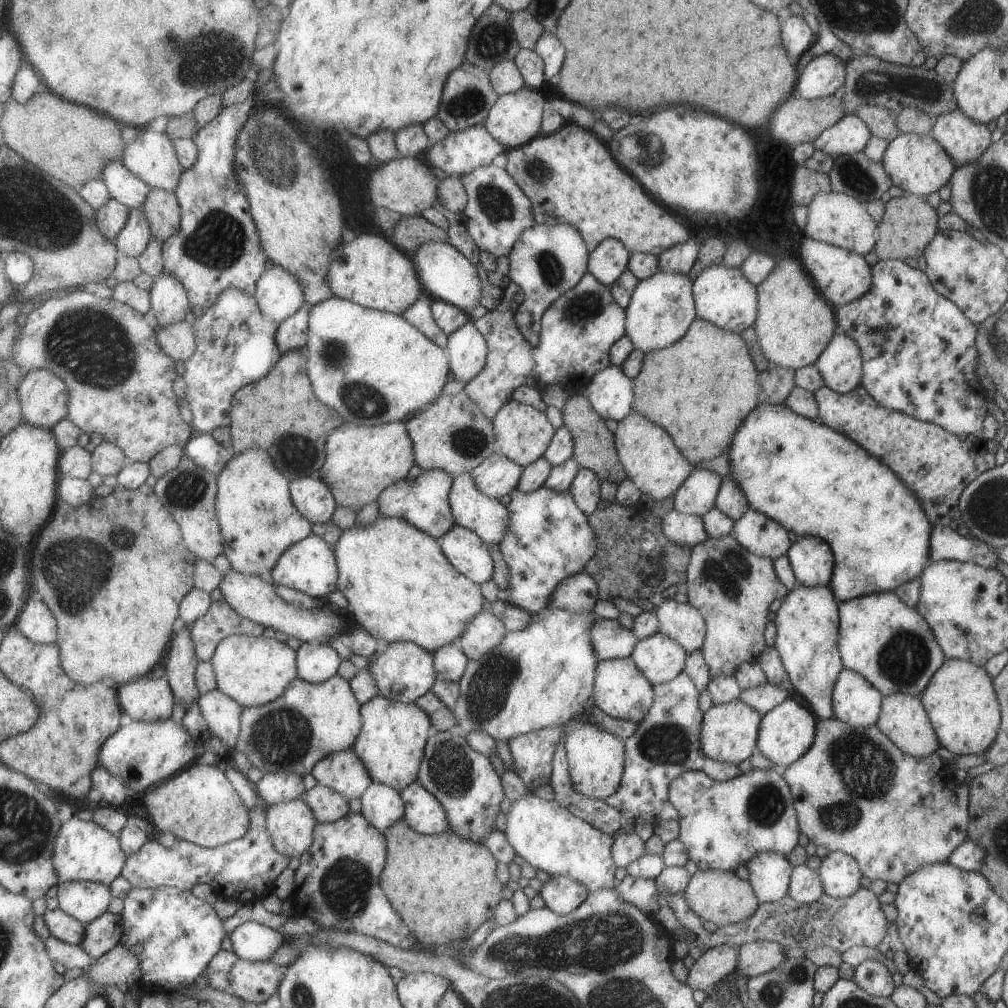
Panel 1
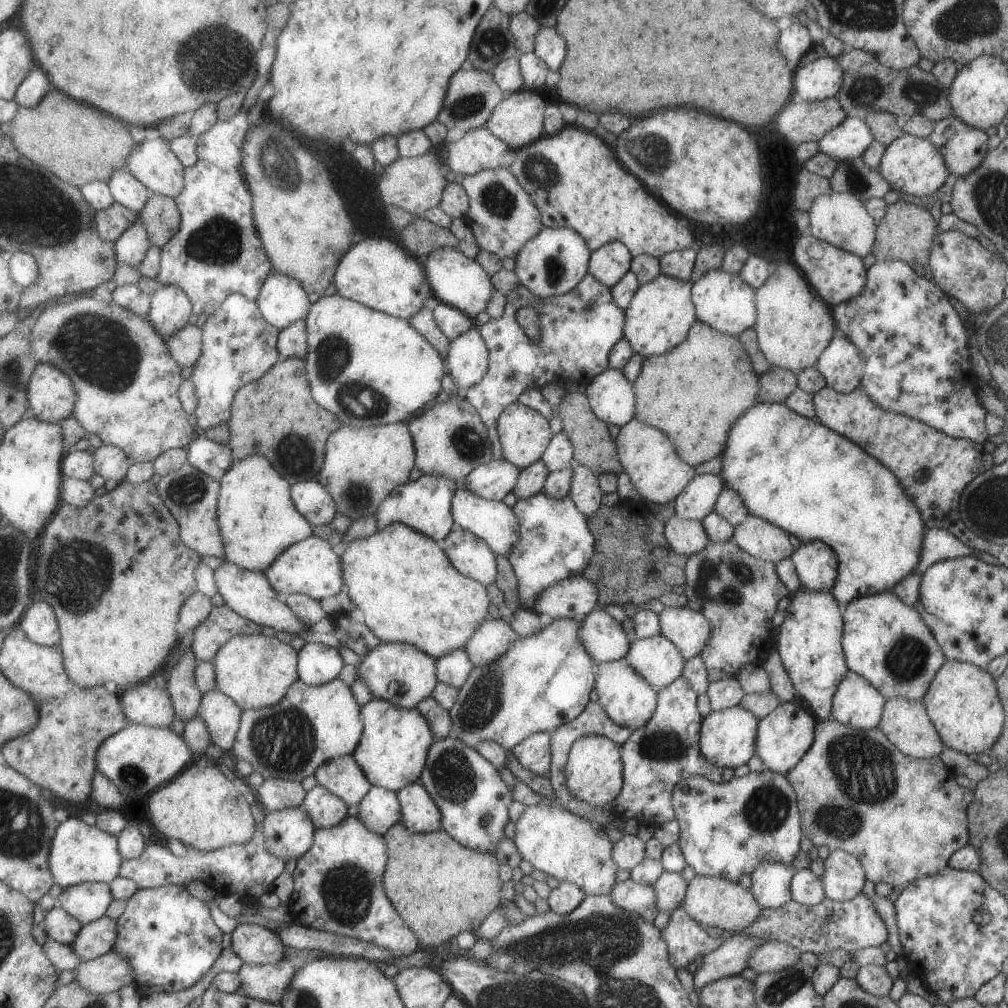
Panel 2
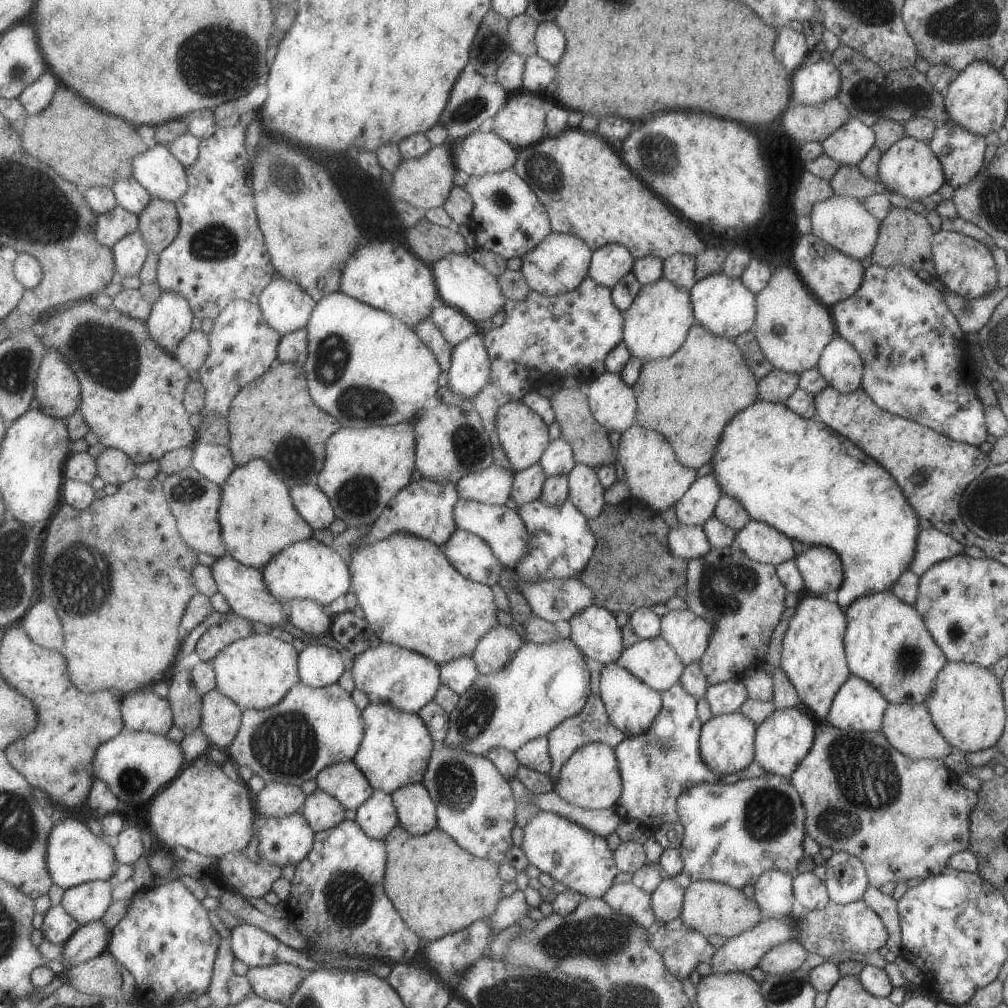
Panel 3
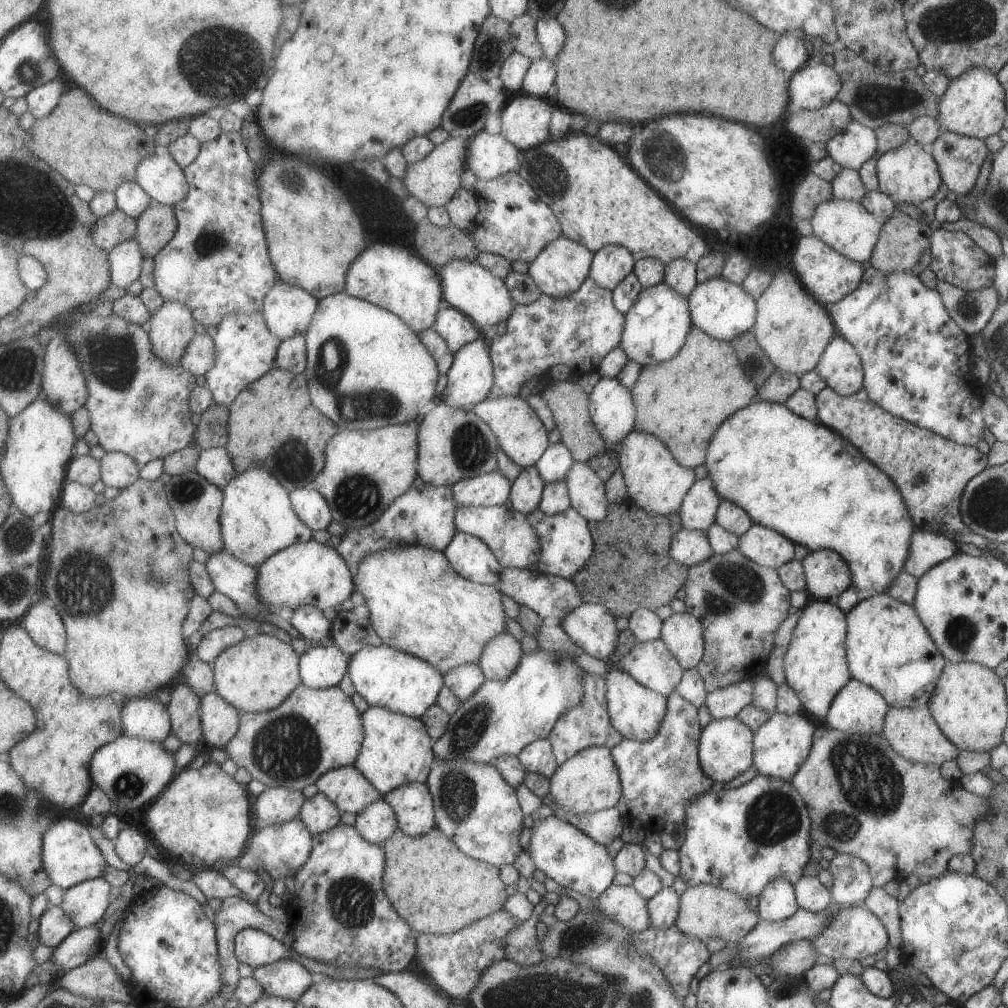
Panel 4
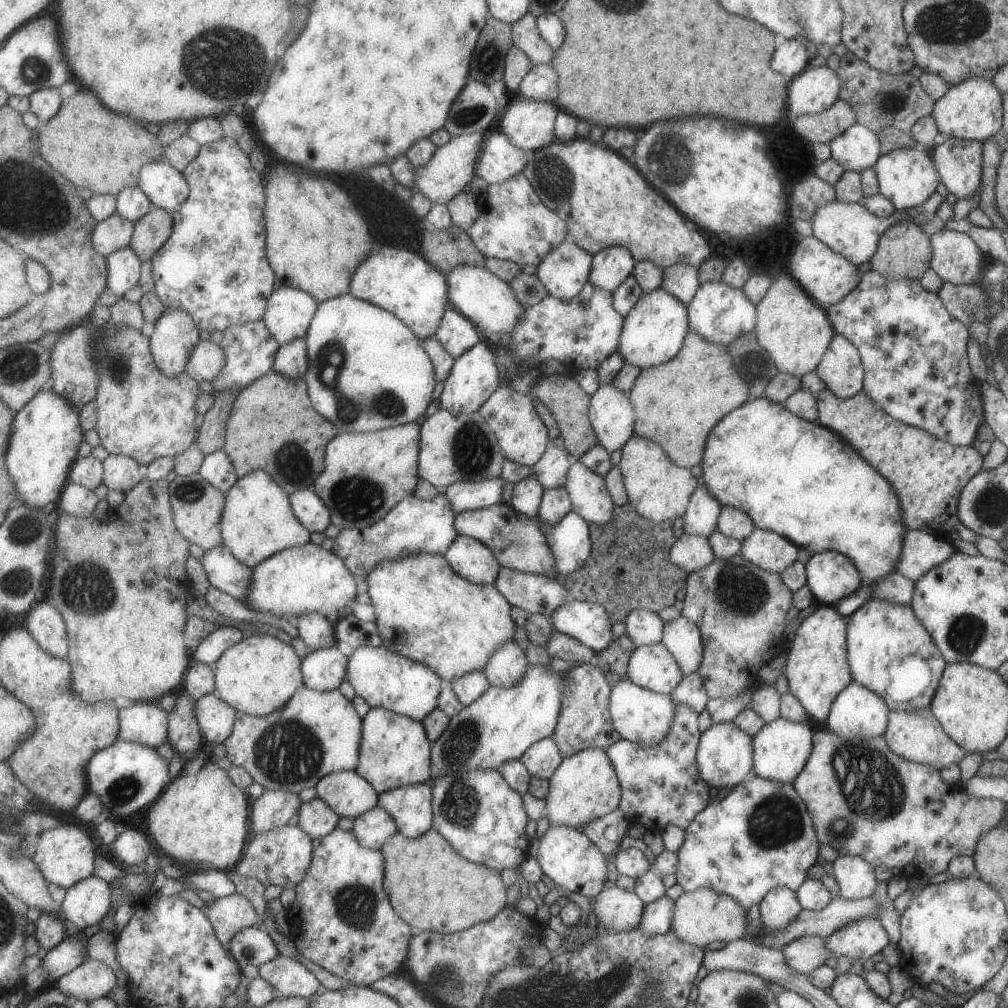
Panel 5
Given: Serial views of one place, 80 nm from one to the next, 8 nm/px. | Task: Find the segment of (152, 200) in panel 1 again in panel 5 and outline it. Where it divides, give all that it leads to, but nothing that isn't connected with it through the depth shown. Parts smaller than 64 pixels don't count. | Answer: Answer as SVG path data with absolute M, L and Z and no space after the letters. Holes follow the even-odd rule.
M154 206L149 214L136 222L132 248L142 261L151 261L174 231L174 214Z

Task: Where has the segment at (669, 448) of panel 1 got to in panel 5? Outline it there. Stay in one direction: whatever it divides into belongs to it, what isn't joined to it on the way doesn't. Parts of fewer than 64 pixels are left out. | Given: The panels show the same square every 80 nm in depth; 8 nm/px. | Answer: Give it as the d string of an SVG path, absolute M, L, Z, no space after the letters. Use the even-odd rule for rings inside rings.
M631 435L631 438L620 448L621 456L618 469L628 498L628 503L640 517L651 522L672 521L685 514L687 502L699 484L699 480L689 469L675 466L663 449L649 439Z

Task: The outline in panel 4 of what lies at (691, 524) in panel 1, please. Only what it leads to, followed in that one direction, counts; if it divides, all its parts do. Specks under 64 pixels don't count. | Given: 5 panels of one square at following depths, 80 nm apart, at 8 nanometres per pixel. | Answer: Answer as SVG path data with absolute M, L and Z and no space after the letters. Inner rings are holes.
M681 528L673 533L668 555L687 568L702 563L713 554L709 541L704 532L688 531Z

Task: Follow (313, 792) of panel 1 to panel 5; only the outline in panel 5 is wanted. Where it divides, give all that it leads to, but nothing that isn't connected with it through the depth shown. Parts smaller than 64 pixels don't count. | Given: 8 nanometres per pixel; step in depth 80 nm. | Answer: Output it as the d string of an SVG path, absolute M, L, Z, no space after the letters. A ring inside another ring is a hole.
M317 796L312 801L302 804L297 814L295 823L313 840L329 836L335 830L338 830L339 820L341 816L332 809L321 797Z

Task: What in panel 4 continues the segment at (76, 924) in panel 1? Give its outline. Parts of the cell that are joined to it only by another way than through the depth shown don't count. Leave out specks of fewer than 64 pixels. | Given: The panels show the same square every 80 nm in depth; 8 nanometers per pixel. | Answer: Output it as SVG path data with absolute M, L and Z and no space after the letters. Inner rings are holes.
M49 905L39 919L37 933L44 945L54 949L75 930L77 930L76 924L62 906Z

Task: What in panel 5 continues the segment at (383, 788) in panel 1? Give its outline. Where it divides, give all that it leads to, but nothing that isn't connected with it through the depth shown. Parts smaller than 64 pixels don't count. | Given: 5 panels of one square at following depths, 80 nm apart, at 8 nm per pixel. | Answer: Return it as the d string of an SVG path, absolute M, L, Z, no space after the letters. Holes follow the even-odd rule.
M379 806L354 820L353 832L359 843L375 851L382 851L398 831L393 816Z

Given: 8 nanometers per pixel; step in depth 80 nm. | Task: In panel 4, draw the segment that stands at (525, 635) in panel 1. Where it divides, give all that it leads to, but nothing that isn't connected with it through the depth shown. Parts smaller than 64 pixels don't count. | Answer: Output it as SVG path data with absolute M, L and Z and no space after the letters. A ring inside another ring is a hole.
M538 649L537 652L523 653L520 664L504 680L487 681L475 690L468 701L452 714L447 732L435 742L436 758L441 761L468 760L482 765L491 765L503 755L516 757L530 742L547 739L553 723L568 708L575 706L582 695L580 676L585 673L568 655L558 655Z

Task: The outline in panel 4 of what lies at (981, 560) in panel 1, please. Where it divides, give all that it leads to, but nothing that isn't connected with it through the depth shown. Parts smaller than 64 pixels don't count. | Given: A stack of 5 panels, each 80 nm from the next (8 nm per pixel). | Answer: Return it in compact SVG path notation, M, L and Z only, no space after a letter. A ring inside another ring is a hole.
M914 529L902 570L918 579L929 568L951 558L958 545L942 534Z

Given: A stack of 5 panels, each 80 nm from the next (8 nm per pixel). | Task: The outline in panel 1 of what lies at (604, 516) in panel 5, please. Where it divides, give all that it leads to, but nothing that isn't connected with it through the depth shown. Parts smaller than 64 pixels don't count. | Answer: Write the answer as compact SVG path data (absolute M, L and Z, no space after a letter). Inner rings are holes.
M580 467L567 491L573 497L577 508L586 516L597 509L597 502L600 499L600 482L591 470Z

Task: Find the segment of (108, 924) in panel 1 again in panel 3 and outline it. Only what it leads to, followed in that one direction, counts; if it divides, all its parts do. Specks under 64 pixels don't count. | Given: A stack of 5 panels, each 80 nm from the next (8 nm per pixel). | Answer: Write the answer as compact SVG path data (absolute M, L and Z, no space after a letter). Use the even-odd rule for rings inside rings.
M101 920L81 925L78 932L64 944L63 956L74 967L108 950L112 931Z

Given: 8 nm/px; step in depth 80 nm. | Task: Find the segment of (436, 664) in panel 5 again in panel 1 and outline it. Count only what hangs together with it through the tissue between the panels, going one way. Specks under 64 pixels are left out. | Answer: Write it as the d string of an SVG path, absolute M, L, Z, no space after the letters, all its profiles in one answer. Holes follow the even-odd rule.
M399 517L378 518L370 526L365 528L349 528L344 531L341 540L333 547L336 550L336 555L340 568L340 585L338 590L343 592L345 598L349 602L349 610L354 614L358 624L363 625L376 639L382 638L387 643L411 641L416 642L419 646L425 648L429 652L435 654L444 646L451 645L458 639L464 636L465 631L470 625L473 617L479 613L481 604L483 604L483 595L481 594L479 583L473 582L468 576L461 574L457 567L450 562L445 551L441 548L440 542L433 535L427 534L424 530L417 528L408 520L400 519Z

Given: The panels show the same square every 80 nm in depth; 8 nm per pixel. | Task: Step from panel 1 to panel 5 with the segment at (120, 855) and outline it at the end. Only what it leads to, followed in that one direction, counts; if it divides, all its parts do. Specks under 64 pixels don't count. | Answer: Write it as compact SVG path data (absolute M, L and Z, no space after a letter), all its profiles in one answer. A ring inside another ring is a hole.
M64 824L56 829L44 831L34 841L33 857L44 872L48 882L64 887L66 890L94 874L95 861L100 850L93 846L89 833L79 826Z

